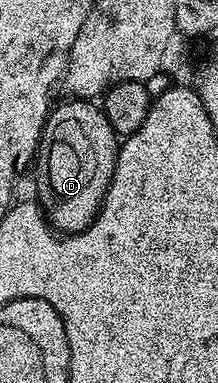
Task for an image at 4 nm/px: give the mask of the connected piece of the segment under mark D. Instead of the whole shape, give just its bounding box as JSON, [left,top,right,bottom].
[34,99,121,233]

